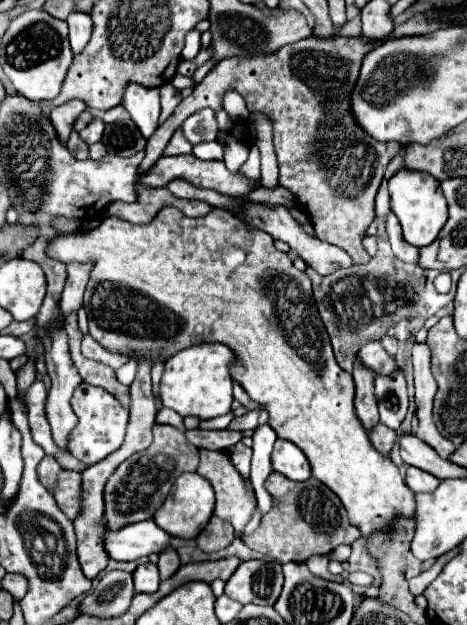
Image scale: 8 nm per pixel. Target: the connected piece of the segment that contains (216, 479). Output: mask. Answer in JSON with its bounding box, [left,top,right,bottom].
[197,449,255,533]

